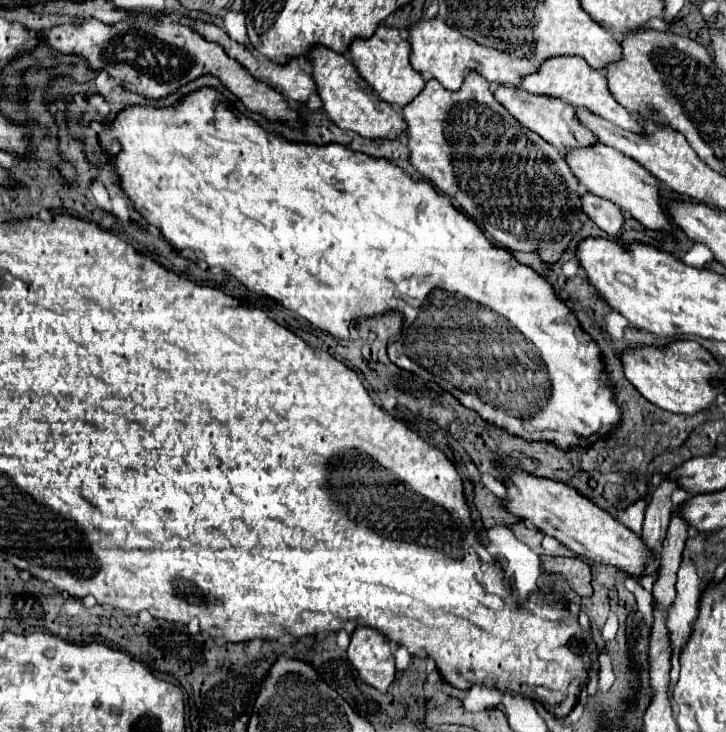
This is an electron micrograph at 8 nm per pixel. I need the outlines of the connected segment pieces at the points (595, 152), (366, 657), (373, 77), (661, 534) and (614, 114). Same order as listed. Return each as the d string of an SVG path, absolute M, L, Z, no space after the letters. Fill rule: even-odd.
M594 145L592 149L566 149L564 161L572 169L574 177L594 195L614 201L620 209L628 211L634 219L638 219L648 229L668 231L672 225L662 209L662 201L658 195L658 181L644 167L640 167L630 157L608 145Z
M356 629L352 633L352 641L348 645L348 659L358 669L362 681L370 683L378 691L386 691L388 685L394 681L396 667L392 645L380 637L374 629Z
M384 23L374 31L372 37L368 37L368 39L356 37L348 47L352 65L364 77L364 81L368 81L368 85L386 103L398 103L400 107L404 107L408 101L412 101L412 97L416 97L420 93L420 89L424 87L424 79L420 73L416 73L416 69L412 69L412 65L408 61L408 53L410 53L408 41L404 39L404 35L398 29L392 29Z
M664 479L658 487L652 489L652 503L646 509L644 529L642 529L642 541L644 545L648 545L650 551L656 551L656 547L662 545L666 537L668 521L672 513L670 495L674 489L676 489L676 483L670 479Z
M550 57L544 59L544 63L538 67L538 71L524 75L522 77L522 89L528 89L534 95L550 95L550 97L560 97L562 101L574 105L574 107L586 107L592 113L608 119L610 123L622 127L622 129L630 129L634 133L642 133L640 123L634 115L630 115L608 91L606 87L606 77L602 71L592 69L582 57Z

